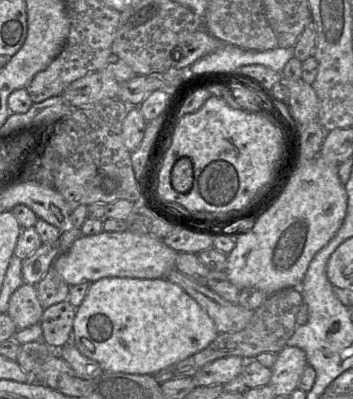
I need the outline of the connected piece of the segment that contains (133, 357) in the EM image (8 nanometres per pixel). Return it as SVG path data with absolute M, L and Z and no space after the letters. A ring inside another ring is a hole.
M106 277L93 282L82 302L76 309L76 315L72 329L70 343L86 357L97 361L103 371L124 372L137 375L153 375L175 363L178 363L197 352L205 349L218 335L215 323L207 312L179 285L170 282L166 278L140 279L127 277Z

